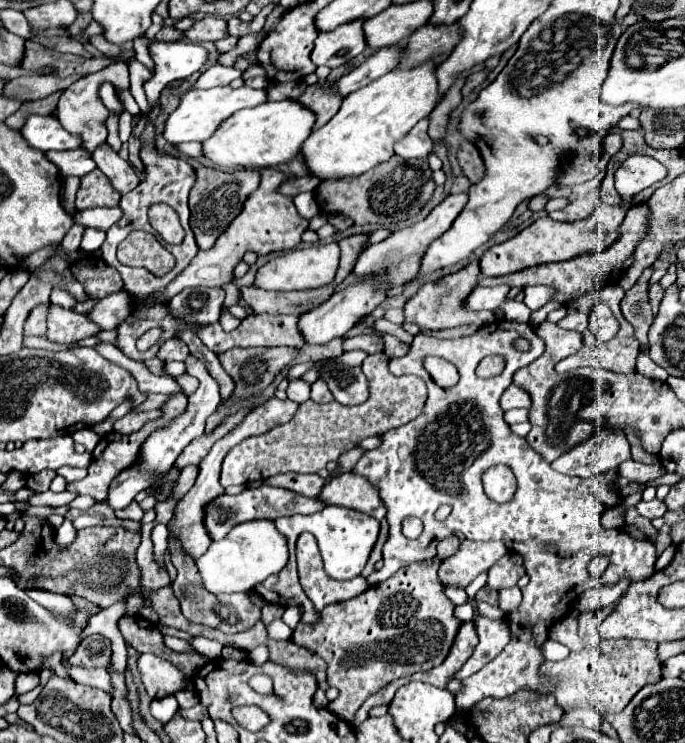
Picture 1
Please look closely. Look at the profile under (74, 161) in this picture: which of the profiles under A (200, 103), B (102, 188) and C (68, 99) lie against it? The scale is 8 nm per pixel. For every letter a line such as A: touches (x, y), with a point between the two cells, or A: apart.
A: apart
B: touches (88, 172)
C: touches (86, 150)

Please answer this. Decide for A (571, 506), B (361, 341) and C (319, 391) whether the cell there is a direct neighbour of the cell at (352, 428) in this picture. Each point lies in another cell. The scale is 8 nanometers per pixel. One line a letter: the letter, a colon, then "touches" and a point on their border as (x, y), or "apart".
A: touches (425, 401)
B: touches (374, 352)
C: touches (321, 402)

